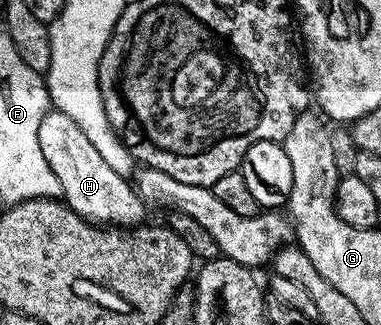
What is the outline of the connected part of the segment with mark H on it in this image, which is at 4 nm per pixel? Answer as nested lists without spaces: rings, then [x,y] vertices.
[[[48,109],[41,120],[41,152],[45,160],[49,160],[49,168],[53,168],[53,176],[61,180],[63,189],[61,198],[73,212],[87,219],[92,224],[102,224],[107,228],[134,228],[144,221],[145,205],[132,185],[127,184],[124,175],[113,172],[104,158],[97,153],[97,148],[89,144],[85,132],[69,120],[60,110]]]

